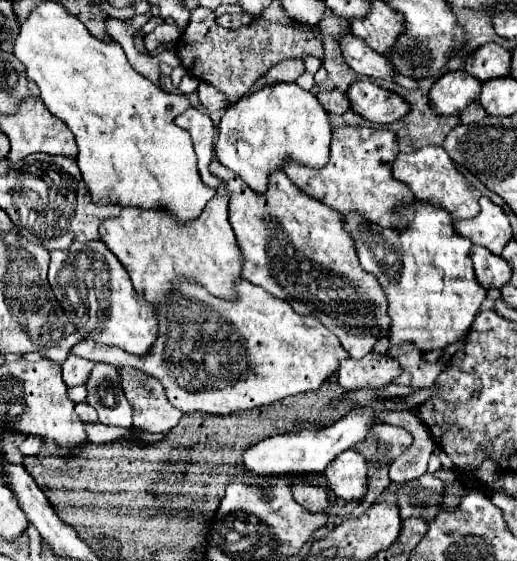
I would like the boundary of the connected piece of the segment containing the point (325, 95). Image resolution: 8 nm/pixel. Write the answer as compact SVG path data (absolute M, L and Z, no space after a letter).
M322 89L316 97L328 113L342 115L344 111L350 109L350 101L348 101L346 93L342 93L340 89Z

